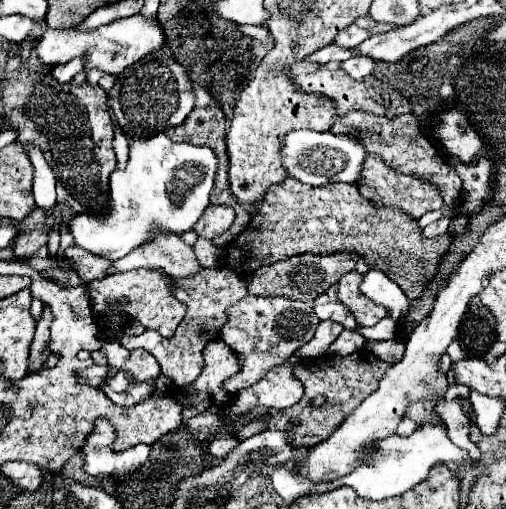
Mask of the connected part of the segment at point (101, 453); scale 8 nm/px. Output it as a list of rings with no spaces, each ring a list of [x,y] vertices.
[[[95,421],[95,429],[91,437],[87,437],[81,457],[83,471],[87,475],[99,477],[123,477],[127,473],[135,473],[149,459],[151,446],[139,444],[122,452],[113,451],[115,429],[111,429],[109,421]]]

